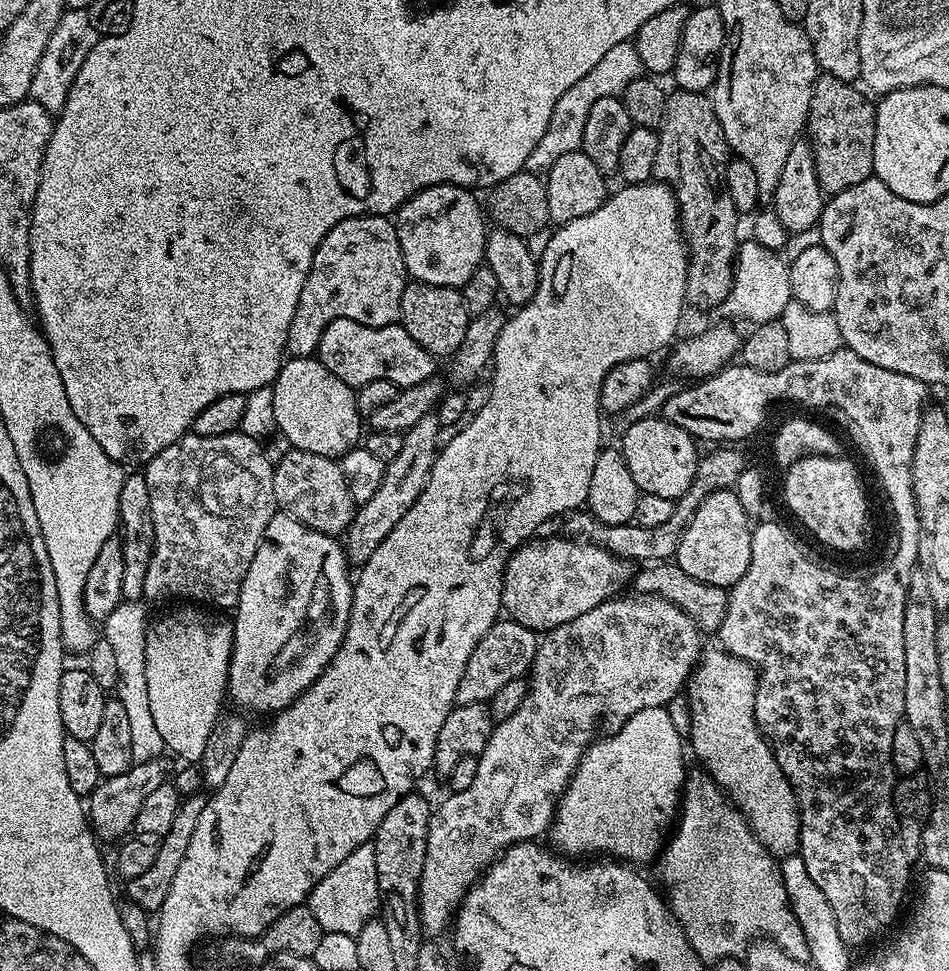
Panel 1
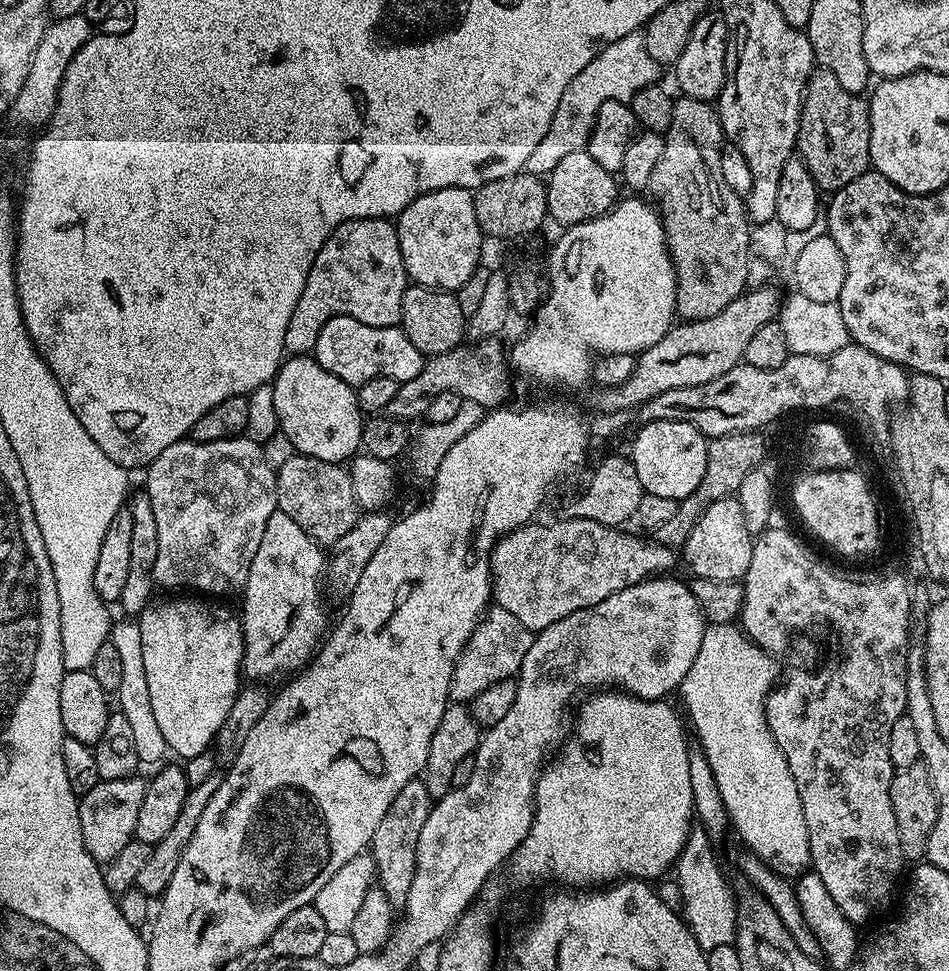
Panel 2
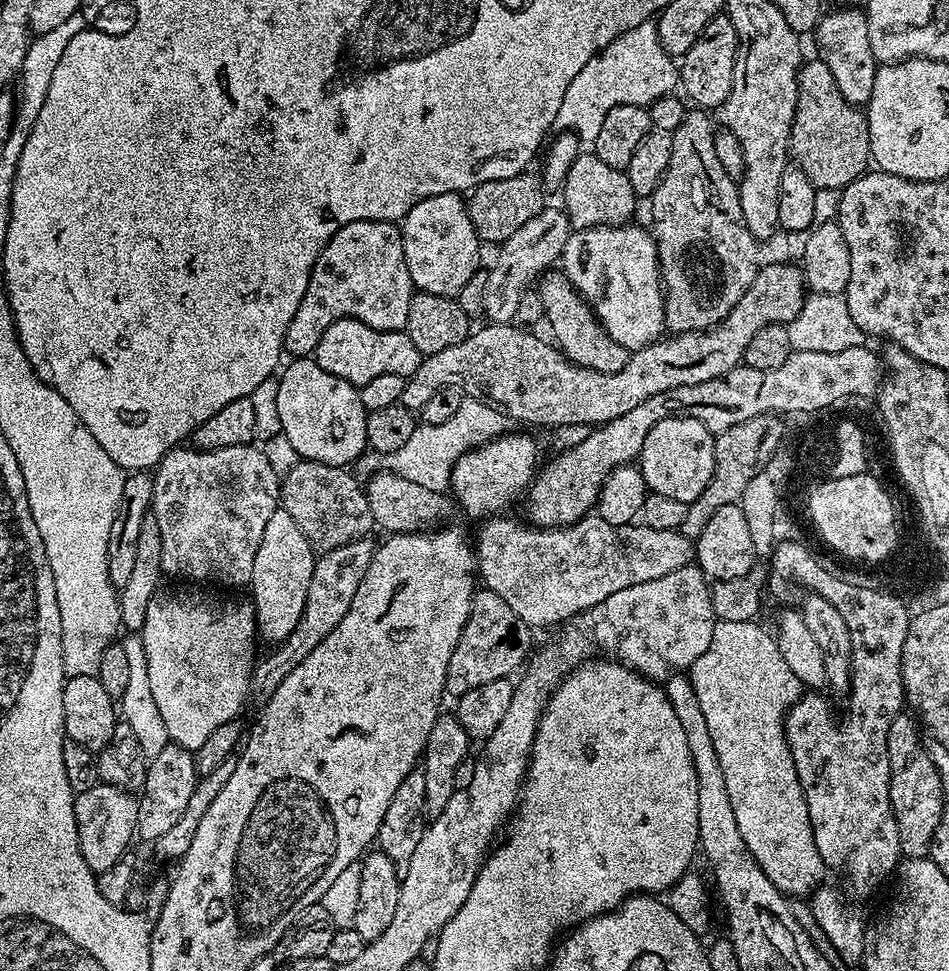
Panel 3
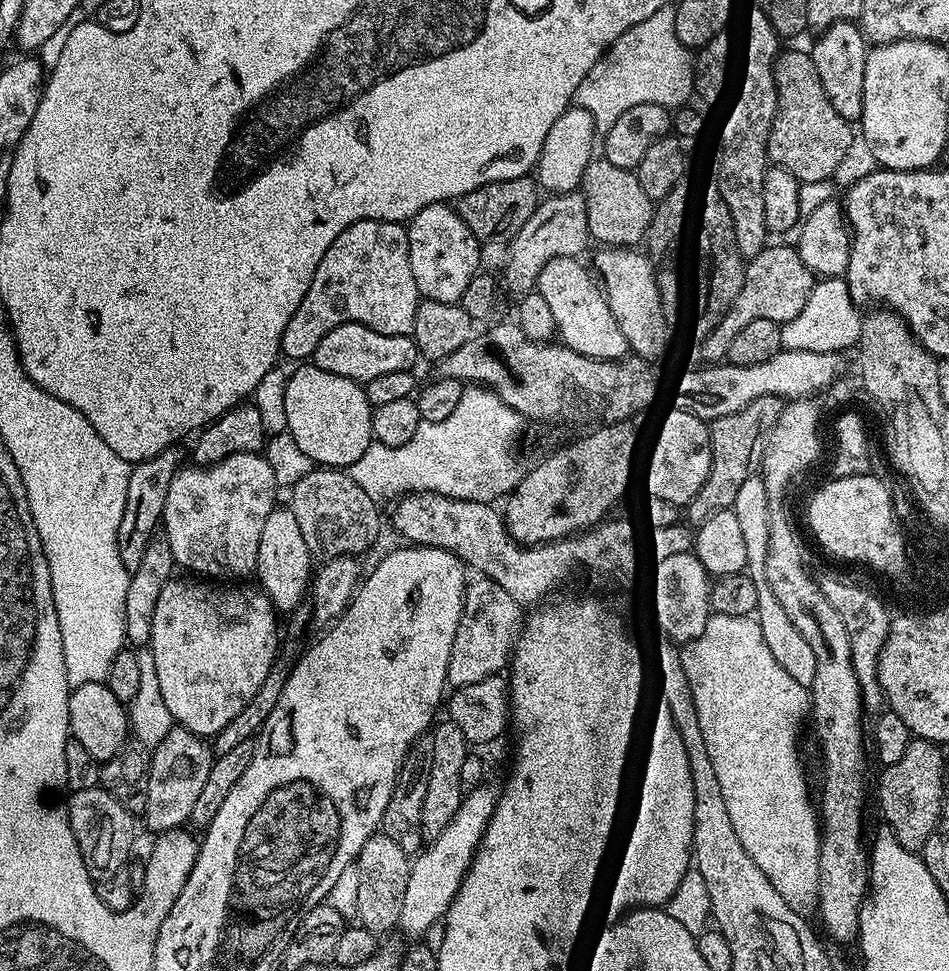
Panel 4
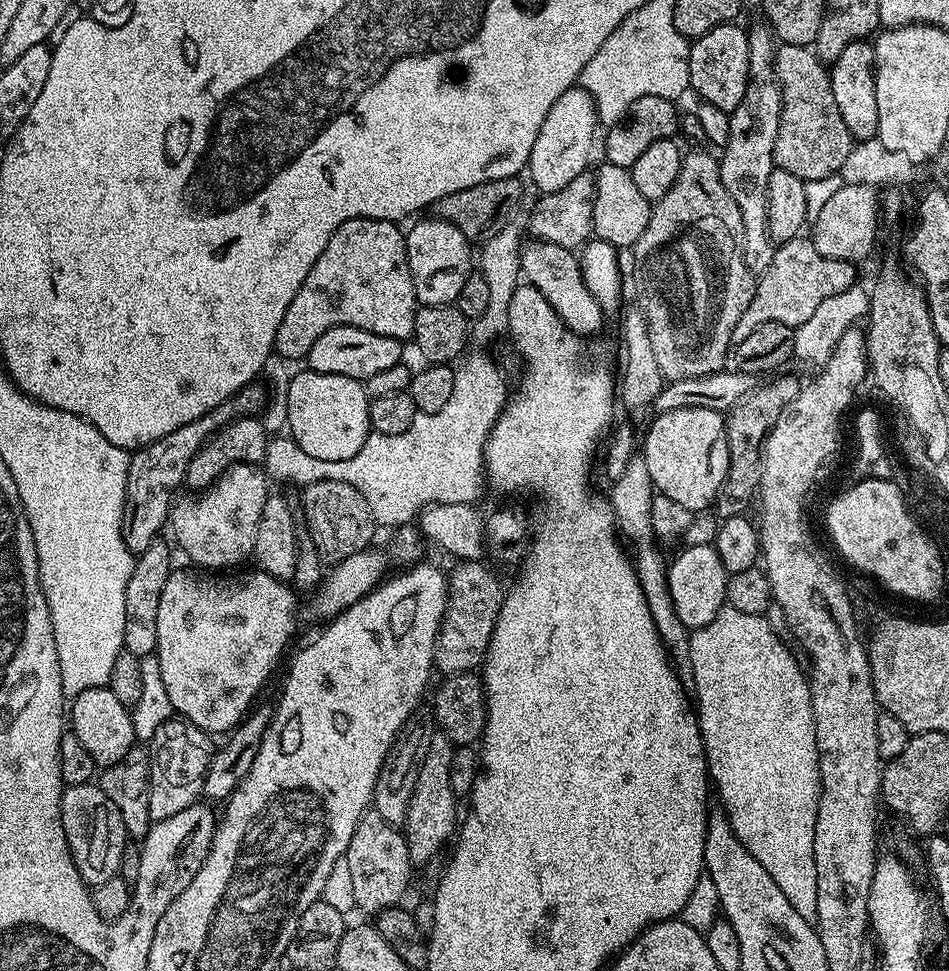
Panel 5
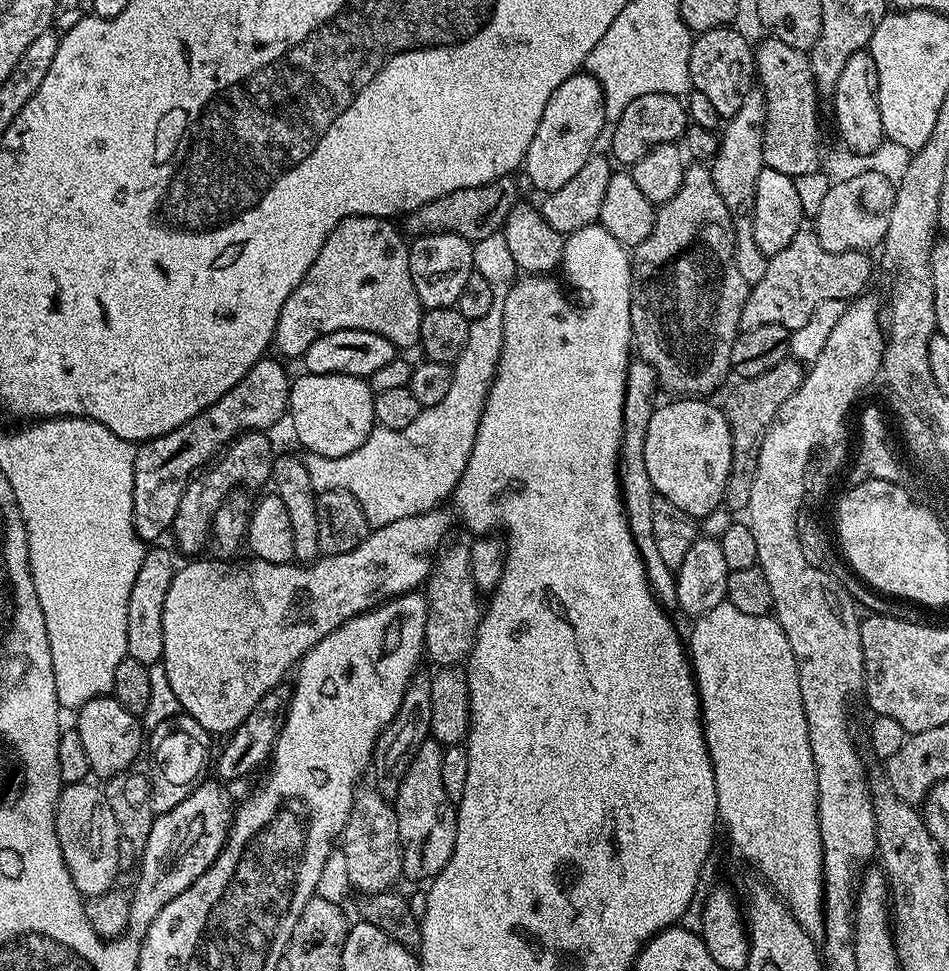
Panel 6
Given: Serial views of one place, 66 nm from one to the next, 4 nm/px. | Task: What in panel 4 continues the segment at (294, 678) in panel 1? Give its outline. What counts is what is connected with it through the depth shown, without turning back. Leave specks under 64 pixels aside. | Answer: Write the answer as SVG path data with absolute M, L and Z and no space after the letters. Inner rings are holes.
M291 507L273 508L262 525L262 538L258 542L258 562L254 576L255 579L260 579L259 587L266 593L277 613L289 614L302 601L313 566L314 557L306 550L302 530L298 530L298 521L294 519Z

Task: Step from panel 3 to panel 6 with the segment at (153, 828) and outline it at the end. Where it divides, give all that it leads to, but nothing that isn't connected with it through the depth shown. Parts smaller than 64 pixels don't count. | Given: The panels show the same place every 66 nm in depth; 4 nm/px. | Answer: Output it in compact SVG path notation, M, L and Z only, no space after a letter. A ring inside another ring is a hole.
M187 714L171 716L166 722L150 729L150 748L152 744L152 811L159 814L174 810L182 798L186 798L201 783L204 763L208 760L208 740L210 733L201 724L194 722Z

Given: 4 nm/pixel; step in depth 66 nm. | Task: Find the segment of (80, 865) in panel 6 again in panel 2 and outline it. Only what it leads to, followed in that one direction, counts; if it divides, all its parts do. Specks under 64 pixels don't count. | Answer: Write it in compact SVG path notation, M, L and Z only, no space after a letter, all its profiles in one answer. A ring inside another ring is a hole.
M140 776L125 779L101 780L98 786L79 797L79 821L82 822L83 842L87 852L97 863L105 864L114 859L122 847L135 837L138 811L145 797L147 781Z

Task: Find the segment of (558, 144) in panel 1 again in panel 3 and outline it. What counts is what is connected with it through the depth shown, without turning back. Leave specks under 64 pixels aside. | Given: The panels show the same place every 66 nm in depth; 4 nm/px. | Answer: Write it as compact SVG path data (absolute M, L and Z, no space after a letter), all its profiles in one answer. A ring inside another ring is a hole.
M652 20L626 30L610 46L600 51L598 56L590 58L562 97L562 106L558 106L558 118L555 127L572 133L581 142L594 142L602 122L614 106L651 106L663 96L673 95L678 88L678 64L674 57L662 46L658 30Z

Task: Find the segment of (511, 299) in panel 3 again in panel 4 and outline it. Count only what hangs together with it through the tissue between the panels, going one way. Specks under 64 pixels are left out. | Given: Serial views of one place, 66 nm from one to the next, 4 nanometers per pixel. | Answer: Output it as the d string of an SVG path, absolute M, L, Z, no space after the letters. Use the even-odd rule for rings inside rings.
M579 191L564 192L561 196L552 196L549 200L541 199L536 209L526 218L520 228L511 233L512 241L508 244L508 257L504 260L504 284L513 298L519 298L535 289L537 274L540 268L550 258L555 256L576 256L584 248L584 243L589 243L588 227L586 226L586 204Z

